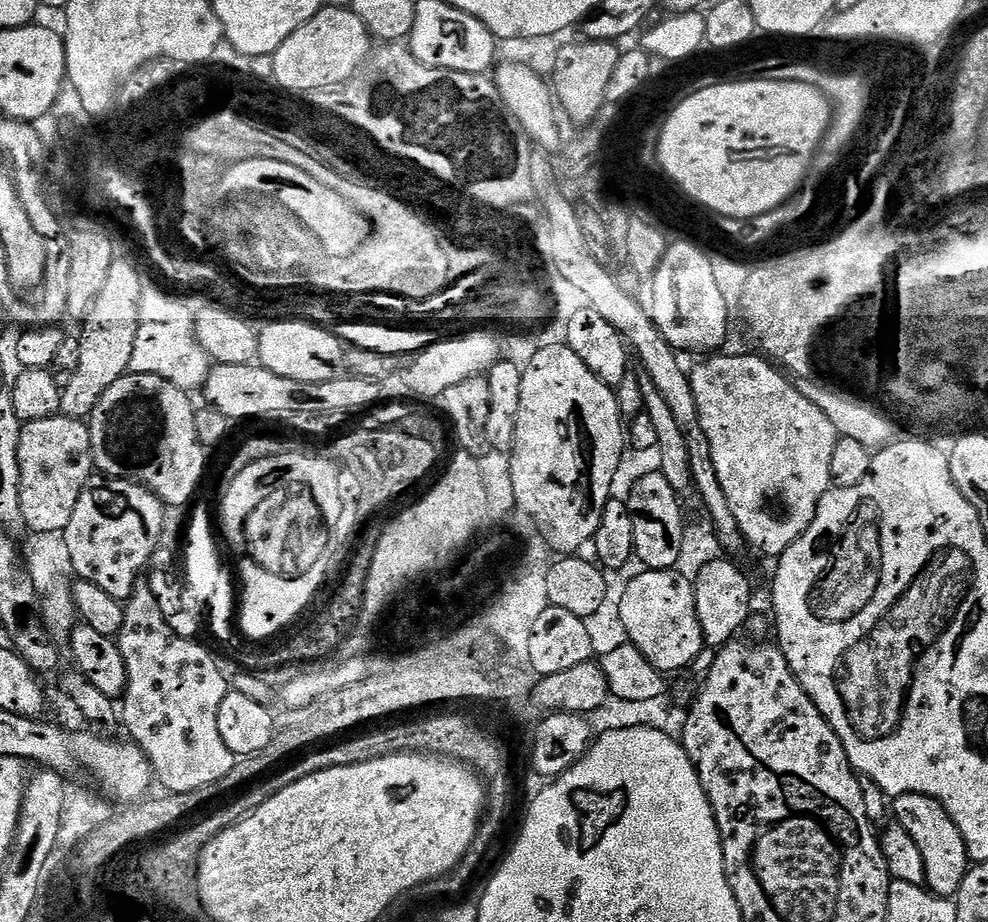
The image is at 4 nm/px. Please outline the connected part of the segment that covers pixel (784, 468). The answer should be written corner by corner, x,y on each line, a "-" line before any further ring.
709,355
699,361
696,369
691,369
694,402
698,402
702,430
710,438
718,482
726,490
726,502
734,510
734,518
738,518
744,539
753,549
778,558
812,525
821,498
833,487
830,461
838,439
834,422
810,398
804,398
795,383
763,355
722,355

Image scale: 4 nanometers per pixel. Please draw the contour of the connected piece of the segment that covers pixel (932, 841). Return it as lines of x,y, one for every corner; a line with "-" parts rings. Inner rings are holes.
906,794
897,796
891,801
891,811
896,811
895,819
914,838
918,851
922,854
922,862
926,866
927,887
936,896
955,897
960,891
970,867
966,842
954,826
950,814
934,798
922,794

